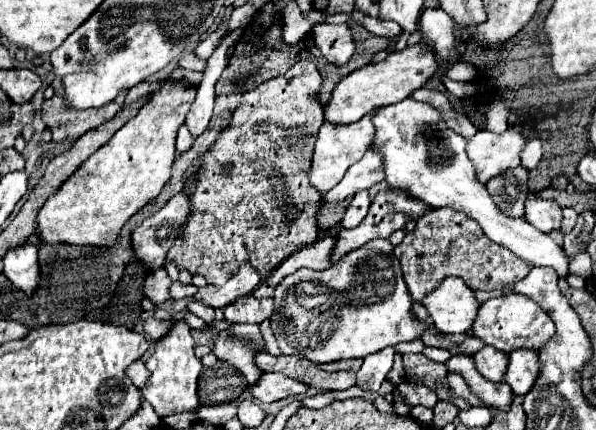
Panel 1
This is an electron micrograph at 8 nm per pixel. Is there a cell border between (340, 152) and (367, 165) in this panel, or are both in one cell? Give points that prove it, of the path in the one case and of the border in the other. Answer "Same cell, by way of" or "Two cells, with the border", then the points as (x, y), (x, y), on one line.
Two cells, with the border (322, 194), (333, 189), (341, 181), (347, 169), (359, 161), (369, 150)

